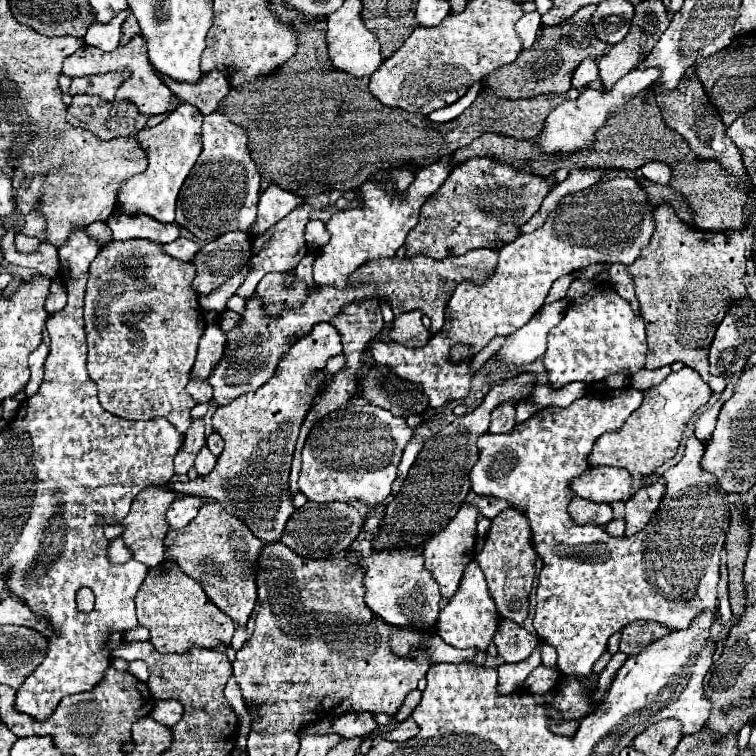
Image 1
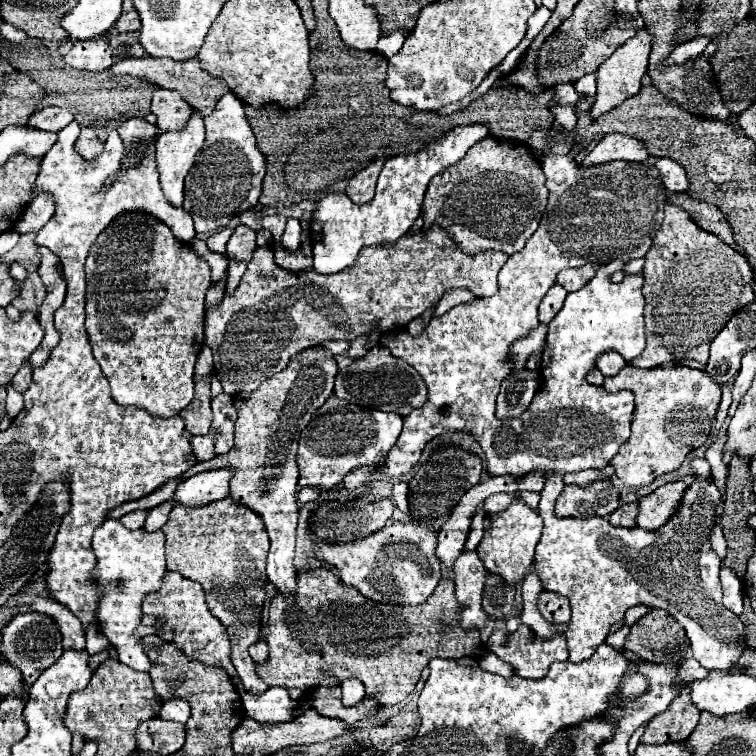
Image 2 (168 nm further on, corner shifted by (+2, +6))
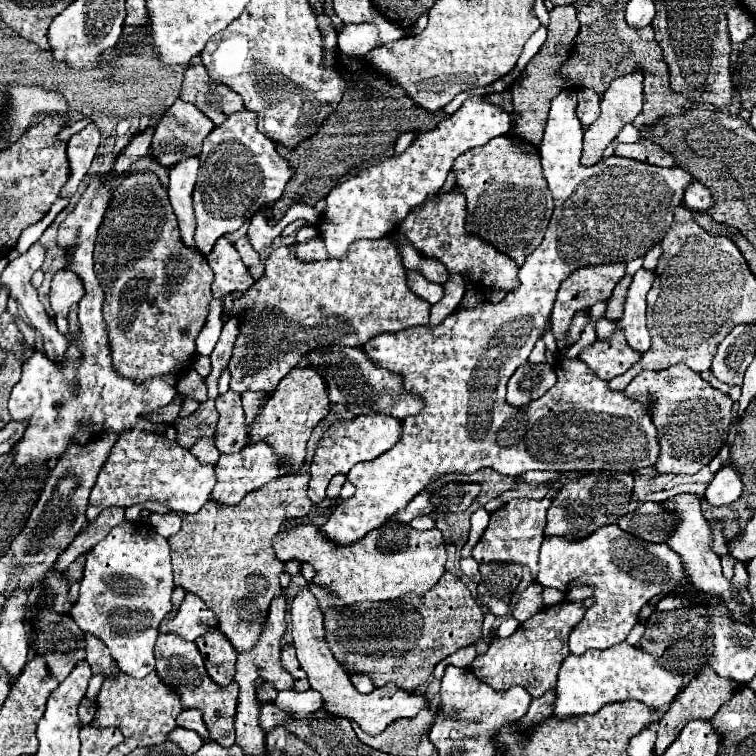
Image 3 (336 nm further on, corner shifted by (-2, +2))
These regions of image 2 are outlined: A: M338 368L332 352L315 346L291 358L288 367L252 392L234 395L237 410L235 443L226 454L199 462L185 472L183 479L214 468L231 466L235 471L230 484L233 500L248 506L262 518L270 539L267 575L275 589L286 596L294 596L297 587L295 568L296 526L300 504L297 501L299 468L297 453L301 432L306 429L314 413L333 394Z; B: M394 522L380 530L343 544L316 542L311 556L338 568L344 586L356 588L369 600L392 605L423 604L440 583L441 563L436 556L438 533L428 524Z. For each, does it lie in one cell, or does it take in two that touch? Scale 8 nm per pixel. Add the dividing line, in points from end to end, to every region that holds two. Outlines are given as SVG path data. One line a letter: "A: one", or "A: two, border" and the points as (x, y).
A: one
B: one

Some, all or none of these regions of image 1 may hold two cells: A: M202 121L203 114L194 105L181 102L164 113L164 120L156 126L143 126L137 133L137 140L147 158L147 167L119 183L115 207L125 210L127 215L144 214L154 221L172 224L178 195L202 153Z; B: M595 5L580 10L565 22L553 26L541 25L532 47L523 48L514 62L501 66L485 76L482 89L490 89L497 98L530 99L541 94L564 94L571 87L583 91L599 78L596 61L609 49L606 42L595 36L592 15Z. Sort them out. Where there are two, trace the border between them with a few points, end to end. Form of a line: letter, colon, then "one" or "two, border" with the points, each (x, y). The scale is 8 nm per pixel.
A: one
B: two, border (595, 60), (591, 56), (587, 56), (577, 64), (570, 74), (571, 86)

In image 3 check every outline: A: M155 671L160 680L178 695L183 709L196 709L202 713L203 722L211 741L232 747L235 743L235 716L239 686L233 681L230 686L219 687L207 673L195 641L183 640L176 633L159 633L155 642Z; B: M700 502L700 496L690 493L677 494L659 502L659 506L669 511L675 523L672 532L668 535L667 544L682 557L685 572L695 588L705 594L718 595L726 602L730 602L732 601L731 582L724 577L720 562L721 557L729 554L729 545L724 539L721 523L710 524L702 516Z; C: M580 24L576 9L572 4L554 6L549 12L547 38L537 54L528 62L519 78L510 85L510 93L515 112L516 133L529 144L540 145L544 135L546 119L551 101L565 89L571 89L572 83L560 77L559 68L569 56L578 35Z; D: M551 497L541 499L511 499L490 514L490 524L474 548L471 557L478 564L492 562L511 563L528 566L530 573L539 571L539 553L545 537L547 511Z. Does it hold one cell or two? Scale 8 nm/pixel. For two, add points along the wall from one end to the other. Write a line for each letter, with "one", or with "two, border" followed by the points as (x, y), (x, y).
A: one
B: two, border (711, 524), (711, 548), (720, 557)
C: one
D: one

